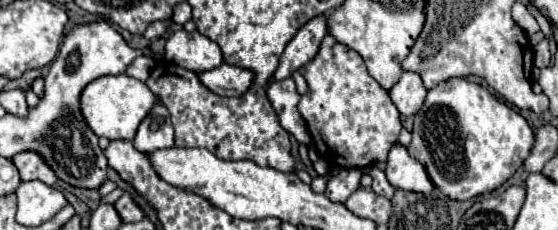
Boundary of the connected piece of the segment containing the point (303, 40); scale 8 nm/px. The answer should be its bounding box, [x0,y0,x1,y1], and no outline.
[273,16,327,80]

